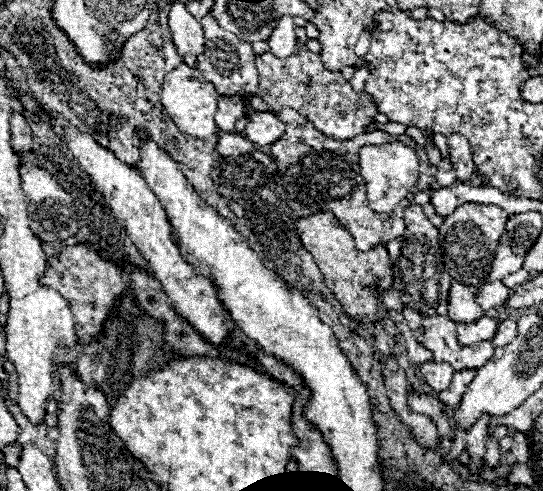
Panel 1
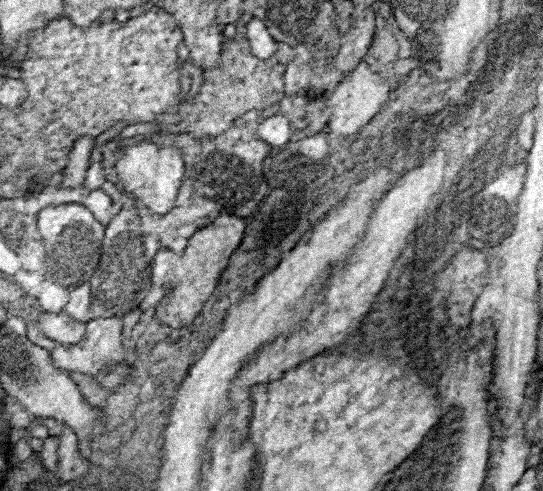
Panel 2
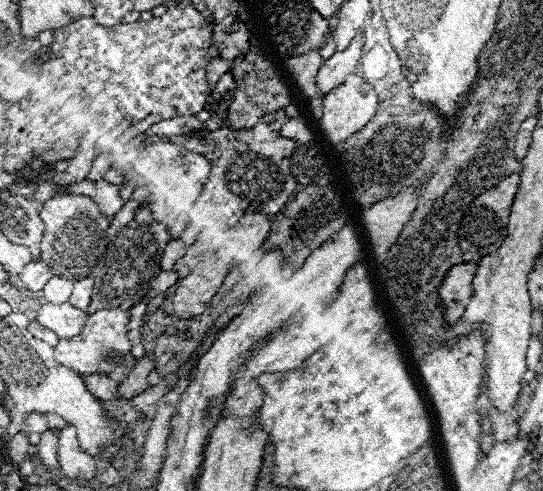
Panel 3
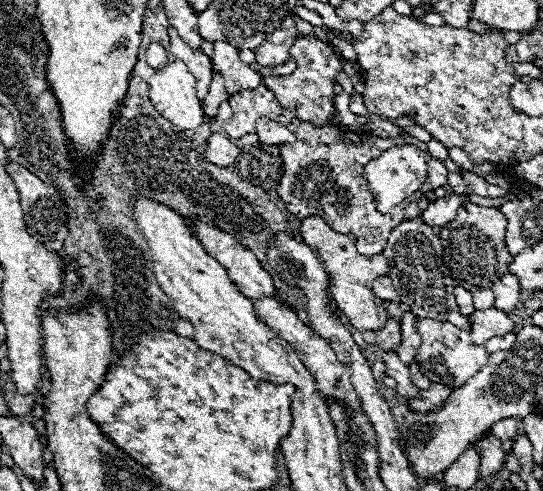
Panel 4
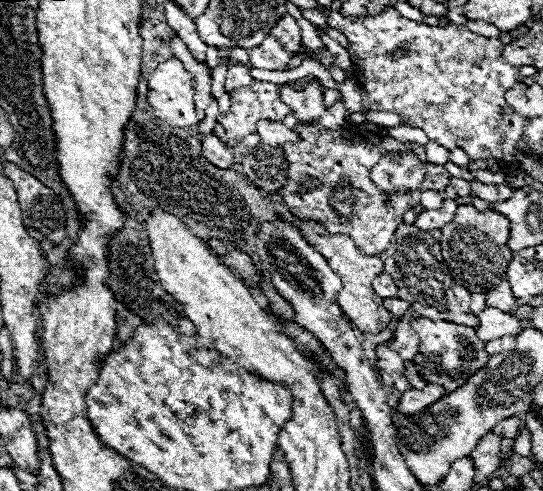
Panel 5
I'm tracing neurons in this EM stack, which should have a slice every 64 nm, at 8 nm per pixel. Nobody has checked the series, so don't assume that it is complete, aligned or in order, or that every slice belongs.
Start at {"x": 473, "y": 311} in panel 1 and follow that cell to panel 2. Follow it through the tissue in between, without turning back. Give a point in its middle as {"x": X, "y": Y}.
{"x": 77, "y": 308}

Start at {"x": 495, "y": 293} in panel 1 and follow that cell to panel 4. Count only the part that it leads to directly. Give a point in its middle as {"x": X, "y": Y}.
{"x": 483, "y": 300}

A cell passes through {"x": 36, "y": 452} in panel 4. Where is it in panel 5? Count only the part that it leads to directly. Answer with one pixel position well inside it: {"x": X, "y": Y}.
{"x": 16, "y": 433}

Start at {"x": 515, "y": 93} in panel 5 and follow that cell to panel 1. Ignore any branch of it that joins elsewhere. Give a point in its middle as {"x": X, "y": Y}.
{"x": 542, "y": 89}

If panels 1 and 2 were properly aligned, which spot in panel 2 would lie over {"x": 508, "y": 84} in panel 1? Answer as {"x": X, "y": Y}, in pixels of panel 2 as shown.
{"x": 34, "y": 84}

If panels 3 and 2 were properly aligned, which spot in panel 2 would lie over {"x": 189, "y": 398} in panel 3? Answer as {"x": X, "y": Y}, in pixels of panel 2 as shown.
{"x": 182, "y": 408}

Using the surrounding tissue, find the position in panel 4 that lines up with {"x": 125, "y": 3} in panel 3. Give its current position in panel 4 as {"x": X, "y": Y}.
{"x": 441, "y": 5}

